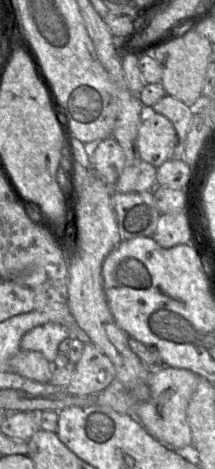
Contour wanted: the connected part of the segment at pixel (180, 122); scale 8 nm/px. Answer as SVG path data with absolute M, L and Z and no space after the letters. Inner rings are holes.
M166 94L152 106L152 110L169 119L177 134L177 144L168 160L183 160L186 137L192 121L191 108Z

